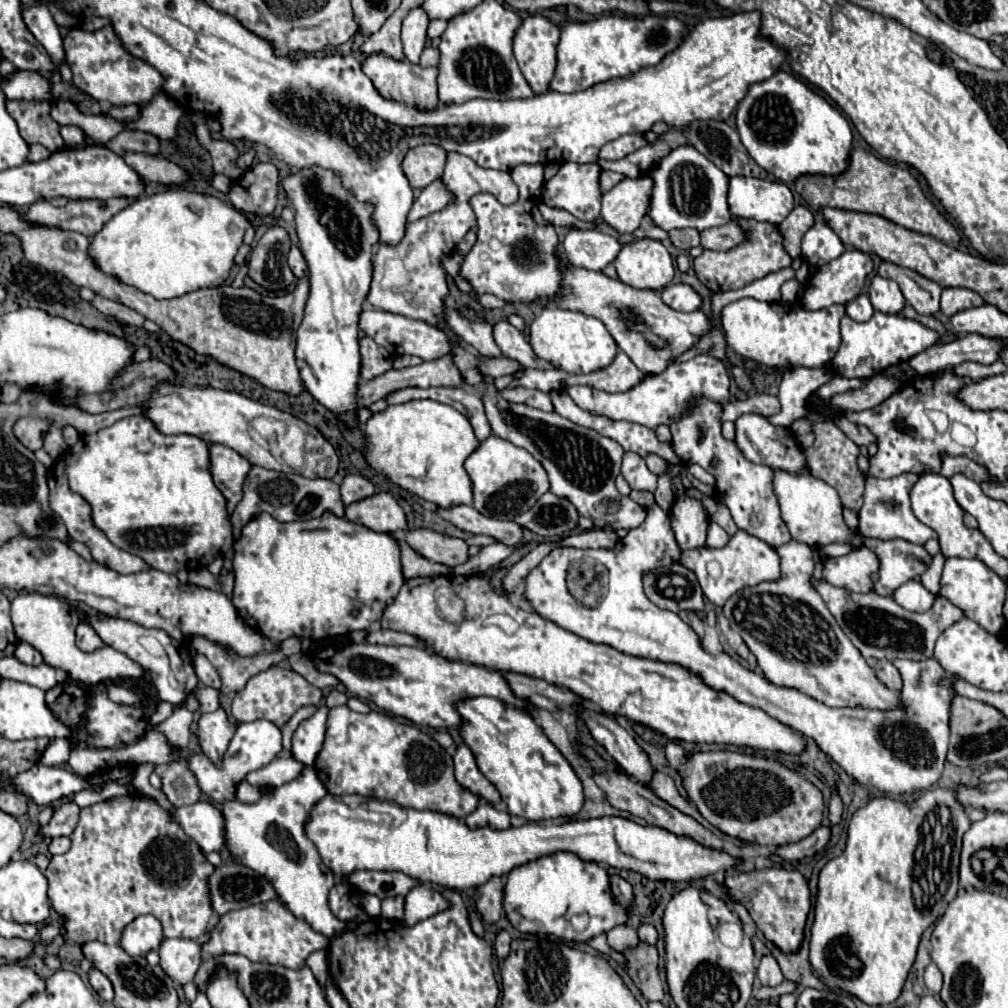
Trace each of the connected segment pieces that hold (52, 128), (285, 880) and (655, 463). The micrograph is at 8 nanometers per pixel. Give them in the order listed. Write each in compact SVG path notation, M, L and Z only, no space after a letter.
M6 102L8 114L16 120L22 138L28 144L42 144L50 152L62 150L60 124L50 116L48 102Z
M304 766L292 782L276 788L270 796L264 794L256 804L226 800L222 804L222 814L226 818L226 844L230 854L244 866L268 878L278 890L278 902L282 902L296 918L308 922L326 938L334 938L346 932L346 924L334 918L328 908L328 892L334 886L334 874L328 866L324 866L316 846L304 832L310 806L314 806L318 798L324 798L326 792L328 790L318 780L314 768Z
M646 454L644 460L646 460L648 468L650 468L654 474L662 474L664 468L666 468L666 462L664 462L660 456L656 456L656 454Z

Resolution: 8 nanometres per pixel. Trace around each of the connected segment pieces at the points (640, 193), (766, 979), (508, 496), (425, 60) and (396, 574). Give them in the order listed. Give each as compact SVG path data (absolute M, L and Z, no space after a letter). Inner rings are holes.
M648 176L622 180L618 186L602 194L600 218L620 236L630 236L640 226L640 220L646 214L650 190L652 182Z
M766 954L758 962L758 978L762 986L778 986L784 982L784 976L780 972L780 966L772 954Z
M494 434L478 444L478 448L464 460L464 468L472 480L474 508L490 518L514 520L516 514L530 510L538 498L550 490L542 464L528 450L518 448Z
M428 46L422 56L420 56L420 66L422 68L428 68L428 66L436 66L440 62L440 50L438 48L432 48Z
M258 514L242 528L232 550L232 604L250 628L256 628L272 642L282 642L290 636L324 640L354 630L368 630L372 622L380 620L384 608L396 598L404 584L398 540L390 532L374 532L336 516L330 516L330 530L302 530L298 524L282 524L270 518L270 514ZM356 600L362 602L358 610L354 608Z

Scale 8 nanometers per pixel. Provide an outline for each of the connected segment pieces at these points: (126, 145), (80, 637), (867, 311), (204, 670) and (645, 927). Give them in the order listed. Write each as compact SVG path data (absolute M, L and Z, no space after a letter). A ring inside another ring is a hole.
M124 130L122 134L118 134L116 138L112 138L106 144L110 150L114 150L116 154L124 154L124 152L144 152L144 154L158 154L160 150L160 142L154 134L148 132L138 132L138 130Z
M80 622L78 628L76 628L76 646L78 646L80 650L92 652L92 650L102 648L104 642L100 640L100 636L94 632L94 628L92 628L88 622Z
M860 294L858 298L854 298L854 302L846 304L846 314L856 322L868 322L874 314L874 308L872 308L868 296Z
M196 654L196 656L192 658L192 666L194 666L196 676L200 678L200 682L202 682L202 684L212 686L212 688L220 688L220 684L222 684L220 674L218 674L218 672L216 672L216 668L208 662L208 658L206 658L206 656Z
M642 924L642 926L638 928L638 936L640 936L642 942L652 944L652 946L658 942L658 932L656 932L656 928L650 926L650 924Z

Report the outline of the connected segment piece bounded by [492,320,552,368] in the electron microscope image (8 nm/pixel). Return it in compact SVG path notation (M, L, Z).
M500 320L492 326L492 334L494 334L494 342L498 344L498 348L502 350L502 354L510 360L520 362L524 368L552 368L546 360L540 360L532 346L526 342L526 338L506 320Z

